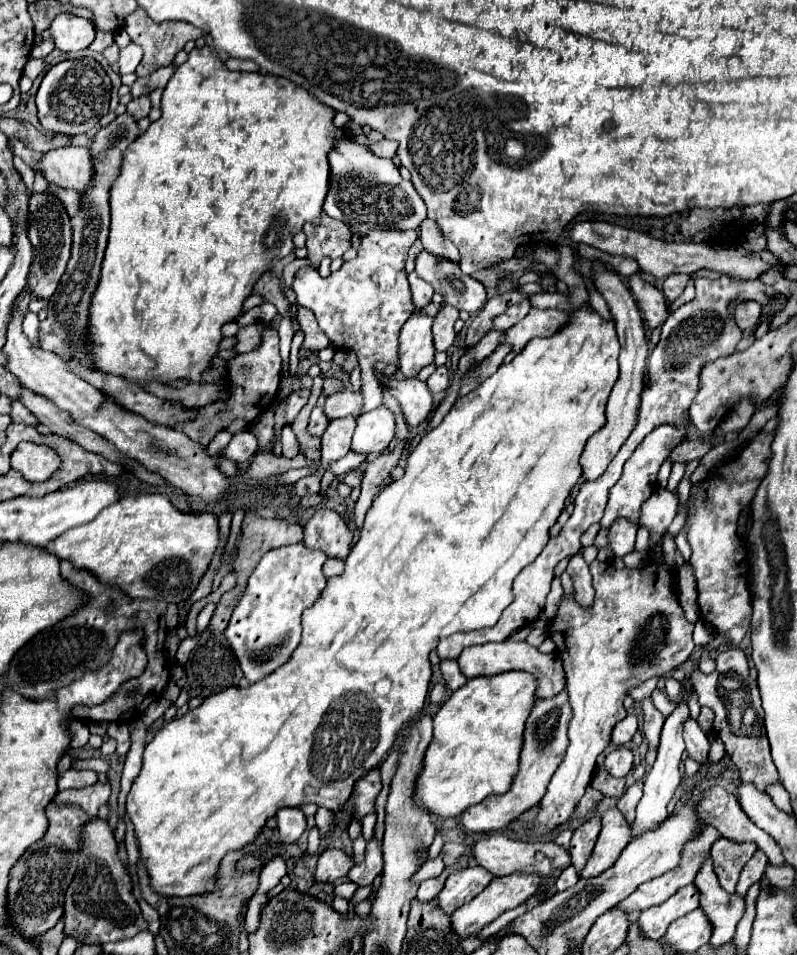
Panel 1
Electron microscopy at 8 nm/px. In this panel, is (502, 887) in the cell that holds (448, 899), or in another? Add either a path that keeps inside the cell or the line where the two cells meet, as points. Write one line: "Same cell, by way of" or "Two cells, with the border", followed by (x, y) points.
Two cells, with the border (449, 915), (456, 911), (458, 907), (473, 900), (496, 877)

